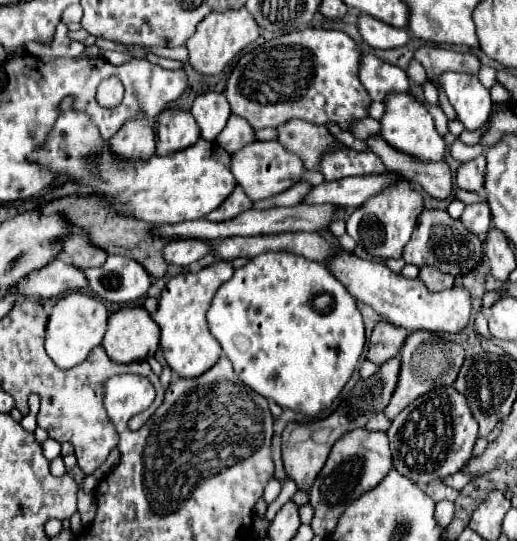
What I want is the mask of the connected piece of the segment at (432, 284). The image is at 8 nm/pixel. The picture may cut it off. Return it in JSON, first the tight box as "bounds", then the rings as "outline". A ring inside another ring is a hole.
{"bounds":[419,266,455,292],"outline":[[[421,266],[419,278],[427,284],[429,290],[439,292],[439,290],[447,290],[451,286],[455,286],[455,276],[441,272],[437,266]]]}

